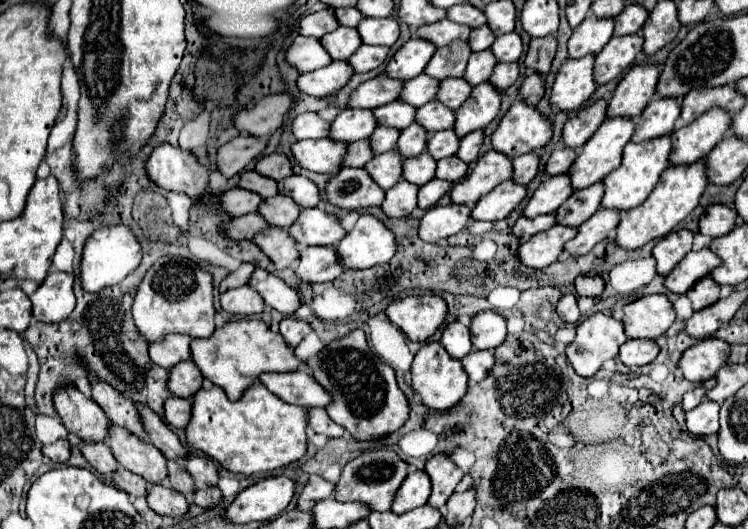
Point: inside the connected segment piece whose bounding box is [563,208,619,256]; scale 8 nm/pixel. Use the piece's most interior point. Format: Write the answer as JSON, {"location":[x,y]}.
{"location":[597,228]}

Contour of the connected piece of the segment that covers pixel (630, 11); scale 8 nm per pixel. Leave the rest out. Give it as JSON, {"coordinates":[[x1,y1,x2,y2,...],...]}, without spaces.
{"coordinates":[[627,4,625,10,615,18,615,32,613,36,629,36,629,34,637,34,641,30,641,26,647,20,647,10,637,6,637,4]]}

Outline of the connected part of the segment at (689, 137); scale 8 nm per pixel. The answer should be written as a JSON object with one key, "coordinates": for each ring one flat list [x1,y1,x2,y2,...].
{"coordinates":[[711,108,693,124,681,130,673,130,671,132,673,150,669,162,673,166,699,162,711,152,713,146,717,146,717,142,727,134,729,126,731,126,731,114,727,114,721,108]]}

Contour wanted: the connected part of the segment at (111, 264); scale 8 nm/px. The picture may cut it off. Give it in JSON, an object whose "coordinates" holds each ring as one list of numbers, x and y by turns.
{"coordinates":[[111,226,97,230,85,244,81,260,81,282,87,292,99,292,101,288,119,284,129,272,133,272,141,262,141,246,133,238,133,232,125,226]]}

